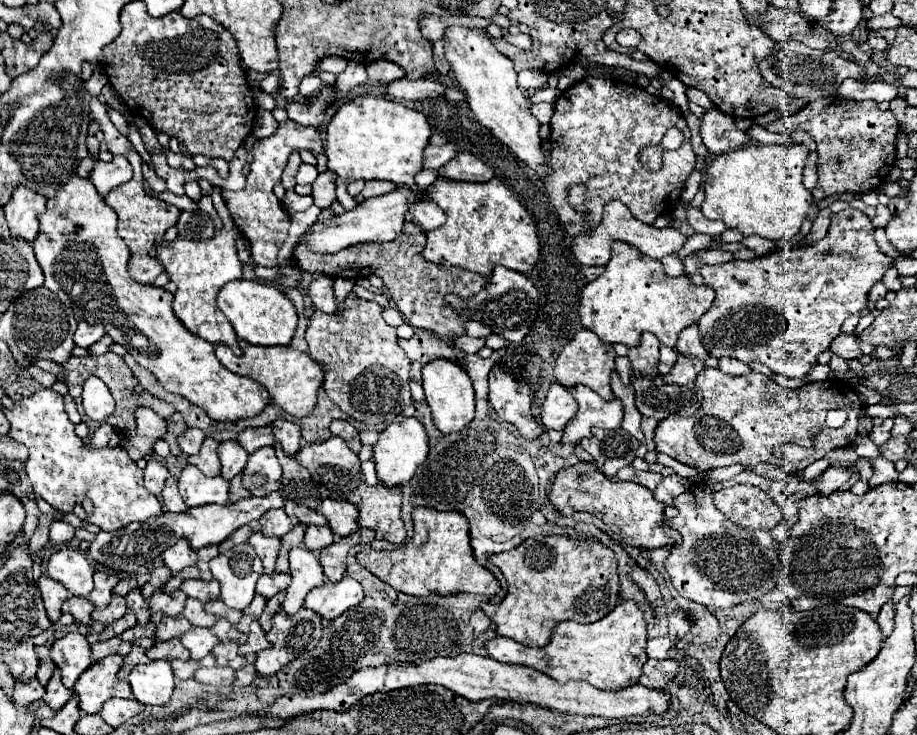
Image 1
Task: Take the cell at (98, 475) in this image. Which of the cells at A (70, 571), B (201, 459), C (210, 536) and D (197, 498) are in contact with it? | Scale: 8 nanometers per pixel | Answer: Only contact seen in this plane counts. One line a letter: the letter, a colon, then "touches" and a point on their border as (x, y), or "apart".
A: apart
B: apart
C: touches (131, 523)
D: apart

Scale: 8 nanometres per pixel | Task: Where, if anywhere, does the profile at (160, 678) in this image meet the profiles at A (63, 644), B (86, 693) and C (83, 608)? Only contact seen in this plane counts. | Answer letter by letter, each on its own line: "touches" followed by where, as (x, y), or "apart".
A: apart
B: touches (130, 688)
C: apart

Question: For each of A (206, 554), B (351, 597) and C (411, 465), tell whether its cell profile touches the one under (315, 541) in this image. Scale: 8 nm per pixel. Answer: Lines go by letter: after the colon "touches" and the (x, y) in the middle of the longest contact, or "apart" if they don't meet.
A: apart
B: apart
C: apart

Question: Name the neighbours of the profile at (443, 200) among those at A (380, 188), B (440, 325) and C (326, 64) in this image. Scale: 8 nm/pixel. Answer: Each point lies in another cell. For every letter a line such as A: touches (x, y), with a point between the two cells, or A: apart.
A: apart
B: touches (444, 264)
C: apart

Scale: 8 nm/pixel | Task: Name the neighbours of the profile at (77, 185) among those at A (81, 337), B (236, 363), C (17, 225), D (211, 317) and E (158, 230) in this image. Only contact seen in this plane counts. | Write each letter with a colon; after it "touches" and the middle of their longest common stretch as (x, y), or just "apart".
A: touches (93, 324)
B: touches (241, 374)
C: touches (39, 221)
D: touches (185, 325)
E: touches (125, 244)

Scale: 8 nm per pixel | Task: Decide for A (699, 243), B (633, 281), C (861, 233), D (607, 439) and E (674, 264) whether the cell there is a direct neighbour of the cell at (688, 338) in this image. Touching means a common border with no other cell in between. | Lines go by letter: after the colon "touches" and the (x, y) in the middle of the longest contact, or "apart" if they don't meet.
A: apart
B: touches (681, 330)
C: touches (701, 338)
D: apart
E: apart

